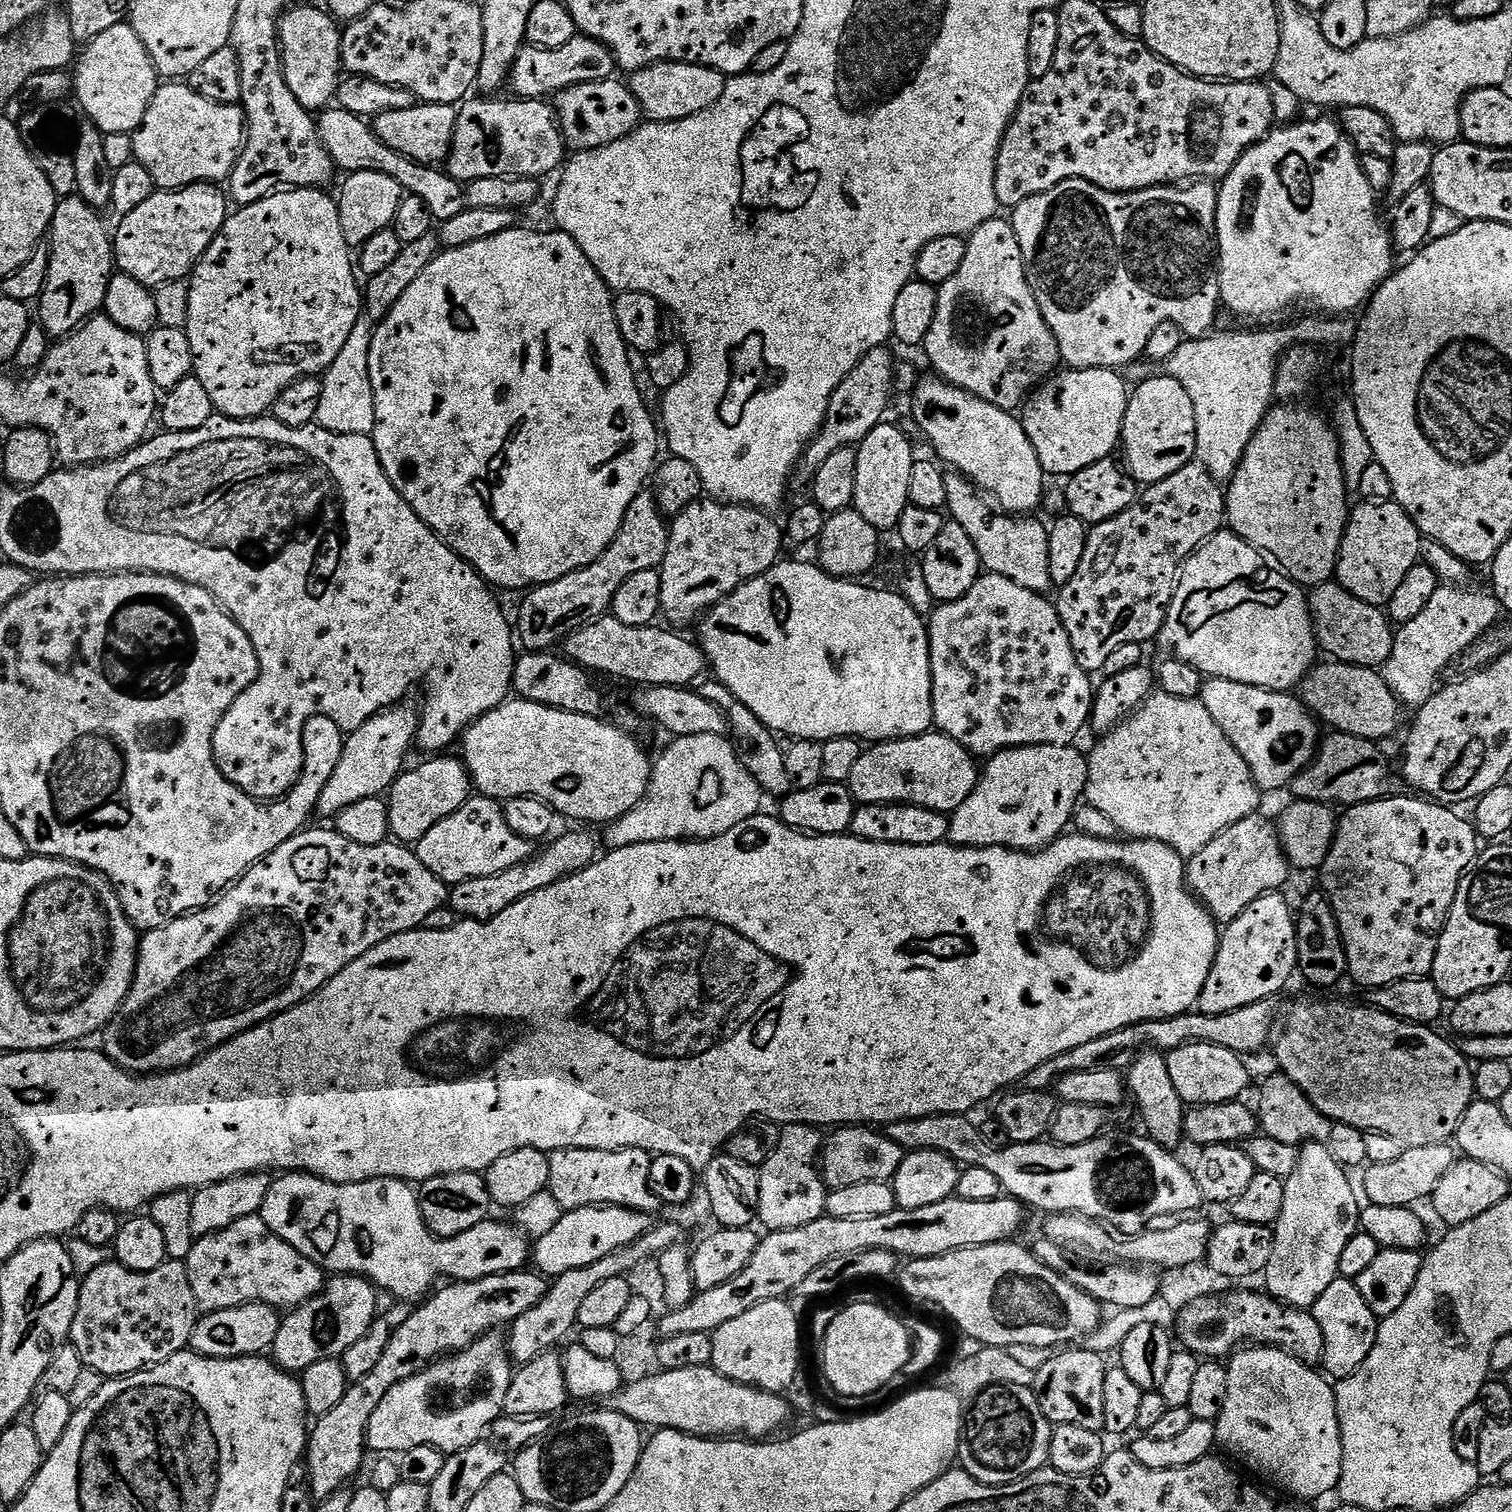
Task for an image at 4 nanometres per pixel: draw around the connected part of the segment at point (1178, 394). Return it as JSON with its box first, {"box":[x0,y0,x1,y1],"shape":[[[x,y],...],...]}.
{"box":[1120,374,1196,486],"shape":[[[1167,374],[1149,375],[1148,379],[1141,380],[1131,389],[1126,418],[1122,422],[1120,444],[1124,448],[1124,460],[1127,471],[1137,485],[1147,486],[1162,482],[1162,478],[1170,478],[1170,474],[1178,474],[1182,466],[1196,460],[1196,423],[1194,422],[1194,402],[1190,402],[1190,394],[1174,378]]]}

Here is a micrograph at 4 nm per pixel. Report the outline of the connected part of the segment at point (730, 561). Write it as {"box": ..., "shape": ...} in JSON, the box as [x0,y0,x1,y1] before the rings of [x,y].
{"box":[659,498,782,626],"shape":[[[701,498],[693,501],[692,504],[687,505],[674,519],[671,521],[668,530],[668,545],[666,546],[666,558],[659,566],[660,577],[662,578],[662,602],[660,603],[660,610],[663,619],[668,619],[667,623],[672,626],[680,626],[676,624],[688,624],[691,620],[699,621],[701,617],[707,613],[708,609],[714,604],[721,604],[724,599],[728,597],[735,588],[740,587],[745,580],[752,580],[756,576],[761,576],[766,570],[770,570],[781,559],[780,540],[782,544],[782,528],[771,520],[767,511],[742,504],[721,504],[718,500],[711,498]]]}

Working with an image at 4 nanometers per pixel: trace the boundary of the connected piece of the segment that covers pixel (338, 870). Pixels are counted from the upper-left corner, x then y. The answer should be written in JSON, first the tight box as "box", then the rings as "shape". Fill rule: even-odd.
{"box":[102,827,449,1074],"shape":[[[328,827],[329,829],[311,828],[301,830],[296,835],[279,841],[271,854],[252,865],[251,870],[245,872],[231,888],[207,908],[201,908],[199,912],[189,912],[187,916],[179,916],[174,922],[161,928],[149,928],[139,937],[136,977],[132,983],[132,989],[116,1017],[108,1023],[108,1027],[102,1033],[102,1039],[104,1039],[102,1051],[119,1068],[133,1074],[159,1074],[186,1068],[196,1060],[202,1059],[206,1053],[222,1046],[226,1041],[233,1040],[238,1034],[298,1006],[304,1000],[309,1000],[318,989],[332,981],[339,972],[346,970],[350,962],[362,958],[367,952],[374,950],[374,946],[398,934],[406,934],[415,928],[425,927],[431,921],[428,919],[443,904],[445,907],[449,903],[449,885],[443,884],[434,874],[430,874],[430,870],[422,866],[422,862],[416,857],[411,847],[399,842],[385,842],[378,846],[358,846],[358,842],[350,842],[350,838],[346,838],[331,827]]]}

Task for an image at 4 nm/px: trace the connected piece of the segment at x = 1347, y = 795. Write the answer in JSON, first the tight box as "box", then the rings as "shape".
{"box":[1290,731,1393,806],"shape":[[[1338,731],[1328,735],[1321,739],[1316,756],[1308,763],[1308,767],[1292,780],[1290,792],[1293,792],[1296,800],[1309,800],[1329,806],[1351,806],[1393,795],[1392,768],[1380,749],[1383,747],[1377,741]]]}

